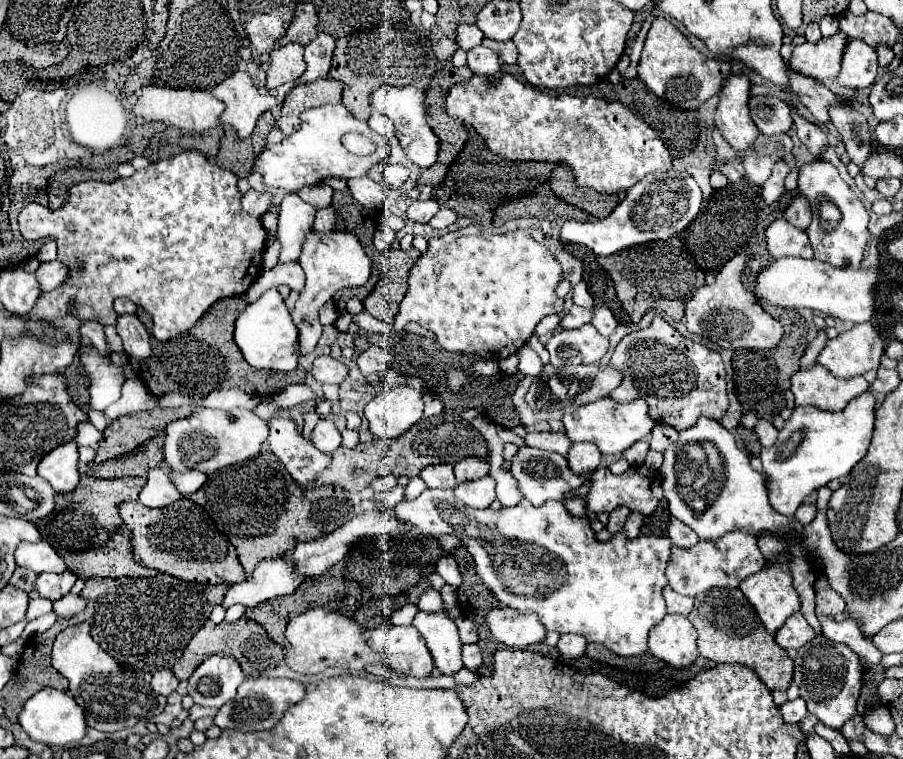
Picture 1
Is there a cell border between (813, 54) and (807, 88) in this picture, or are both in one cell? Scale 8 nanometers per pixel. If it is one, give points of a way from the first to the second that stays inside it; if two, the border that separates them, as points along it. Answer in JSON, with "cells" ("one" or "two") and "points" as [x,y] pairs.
{"cells":"two","points":[[787,67],[791,68],[792,72],[799,73],[799,75],[803,75],[803,77],[810,77],[815,81],[823,82]]}

